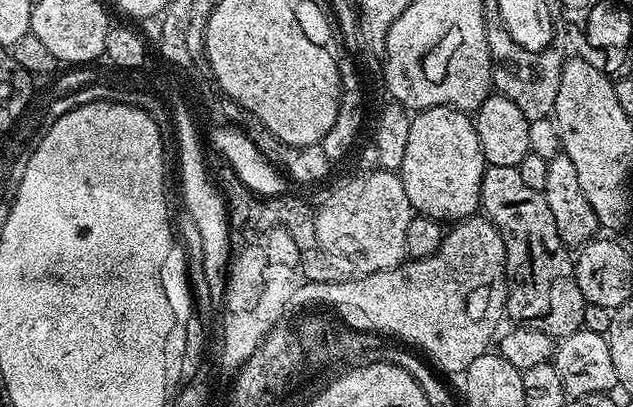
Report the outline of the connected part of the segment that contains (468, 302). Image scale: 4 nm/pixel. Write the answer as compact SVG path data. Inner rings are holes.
M475 214L465 220L455 223L454 228L445 233L440 246L430 256L419 260L407 259L394 268L358 274L355 280L334 279L330 282L316 282L313 287L301 291L300 301L310 306L319 304L319 309L332 310L339 321L343 320L345 327L355 332L377 334L383 332L386 336L395 336L395 341L405 342L413 346L435 369L446 372L465 373L476 358L491 351L499 331L498 323L504 320L506 313L506 251L504 238L498 228L485 215Z

